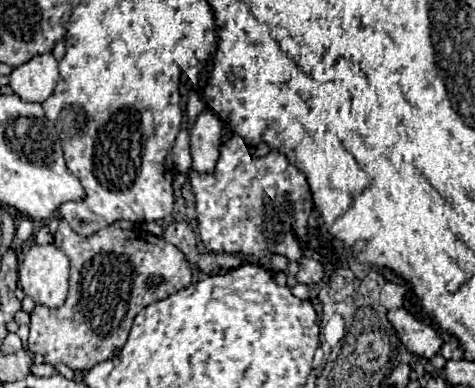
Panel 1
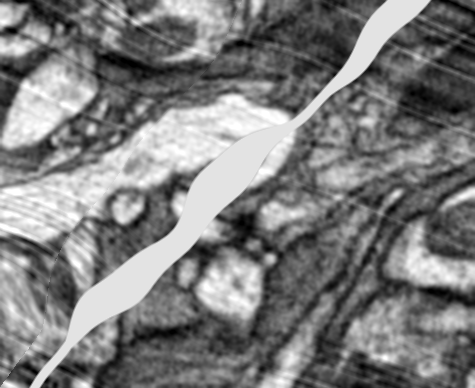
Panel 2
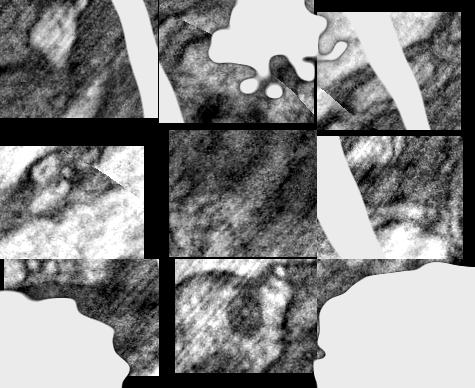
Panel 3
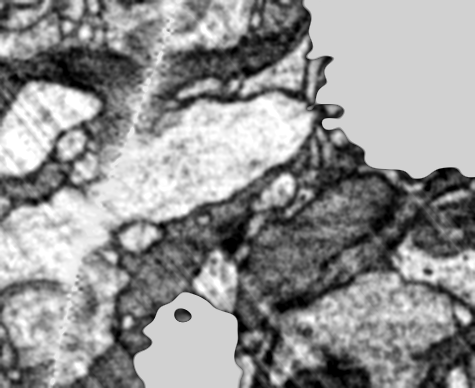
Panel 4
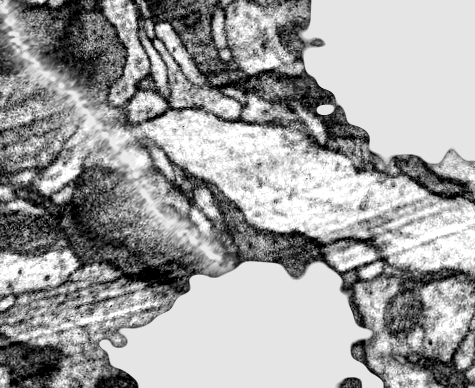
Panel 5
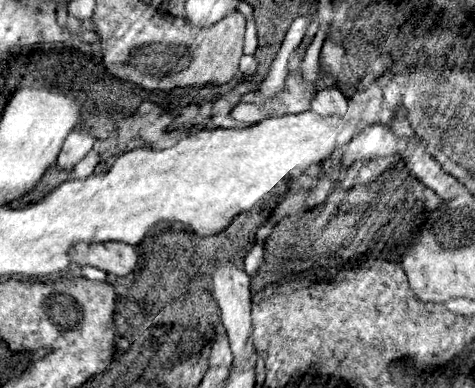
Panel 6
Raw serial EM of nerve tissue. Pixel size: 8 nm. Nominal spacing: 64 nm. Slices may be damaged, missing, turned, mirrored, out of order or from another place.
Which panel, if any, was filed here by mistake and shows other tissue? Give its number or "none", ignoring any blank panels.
1

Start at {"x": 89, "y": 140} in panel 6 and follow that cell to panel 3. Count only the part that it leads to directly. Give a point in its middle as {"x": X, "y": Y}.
{"x": 44, "y": 171}

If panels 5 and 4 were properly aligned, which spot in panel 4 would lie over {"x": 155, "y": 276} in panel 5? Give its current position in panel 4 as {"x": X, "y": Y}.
{"x": 321, "y": 280}

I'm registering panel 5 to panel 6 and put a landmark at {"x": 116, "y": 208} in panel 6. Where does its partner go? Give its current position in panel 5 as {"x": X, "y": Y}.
{"x": 347, "y": 208}

